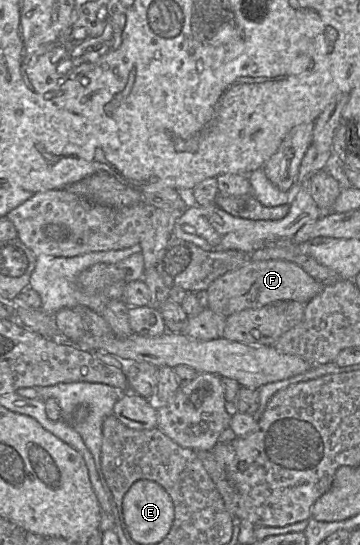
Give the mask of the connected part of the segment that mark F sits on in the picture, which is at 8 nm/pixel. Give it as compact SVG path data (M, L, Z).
M250 260L214 280L207 288L208 307L225 317L236 312L260 308L274 302L294 300L308 303L318 295L324 285L310 276L301 266L287 260Z

